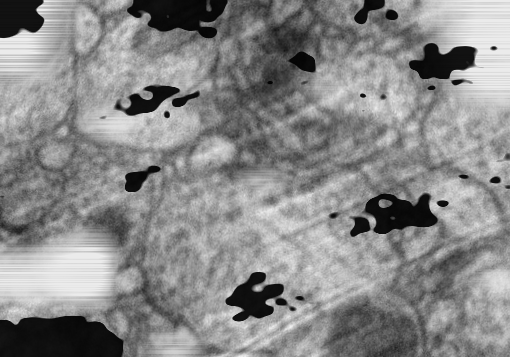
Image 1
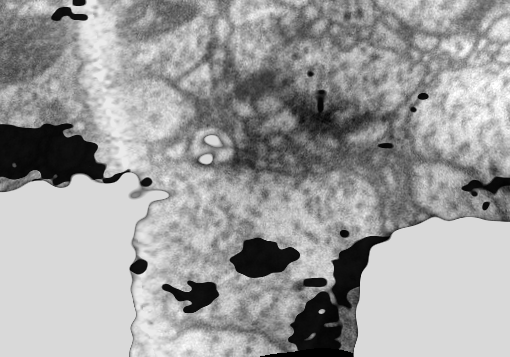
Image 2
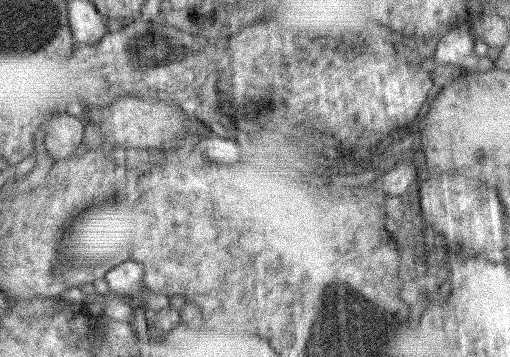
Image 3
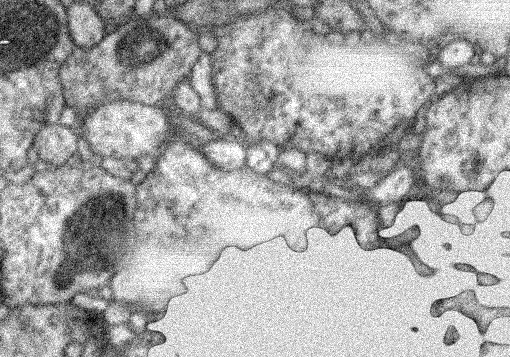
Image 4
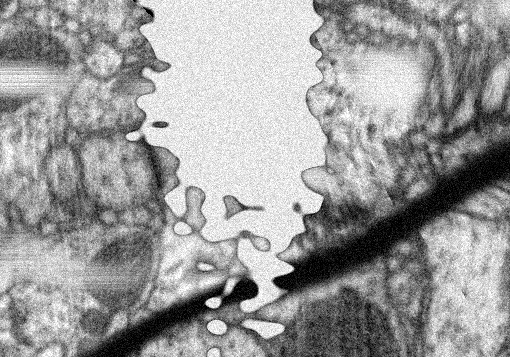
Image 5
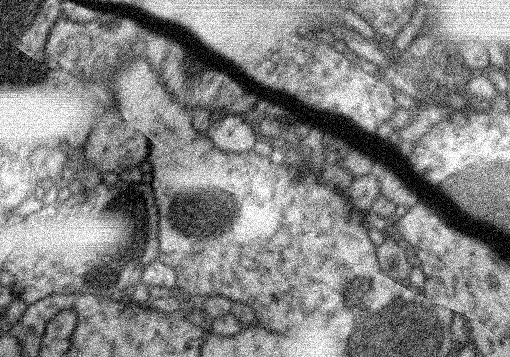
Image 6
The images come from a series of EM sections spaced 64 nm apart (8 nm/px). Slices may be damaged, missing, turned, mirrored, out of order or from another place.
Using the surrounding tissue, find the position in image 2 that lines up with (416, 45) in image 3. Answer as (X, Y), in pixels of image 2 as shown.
(419, 36)

